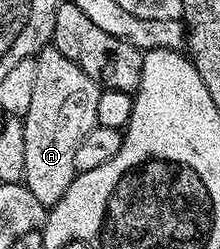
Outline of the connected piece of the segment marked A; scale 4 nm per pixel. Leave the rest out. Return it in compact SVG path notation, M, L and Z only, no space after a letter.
M46 48L35 57L31 108L27 108L23 116L23 184L35 200L52 208L78 177L75 148L79 148L87 132L98 126L97 110L102 87L94 78L87 76L79 64L67 60L63 52Z

